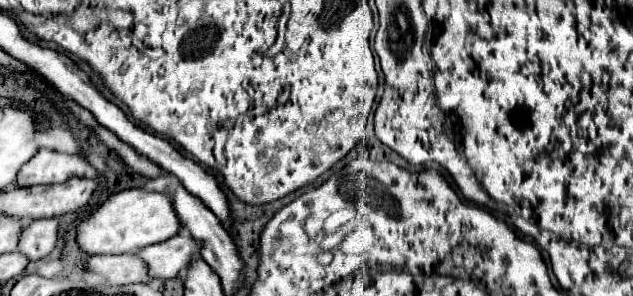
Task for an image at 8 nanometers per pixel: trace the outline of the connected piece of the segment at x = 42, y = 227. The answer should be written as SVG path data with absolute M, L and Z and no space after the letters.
M39 218L33 220L27 230L23 230L23 238L19 244L19 252L27 254L31 260L41 260L49 256L61 240L61 220L59 218Z

